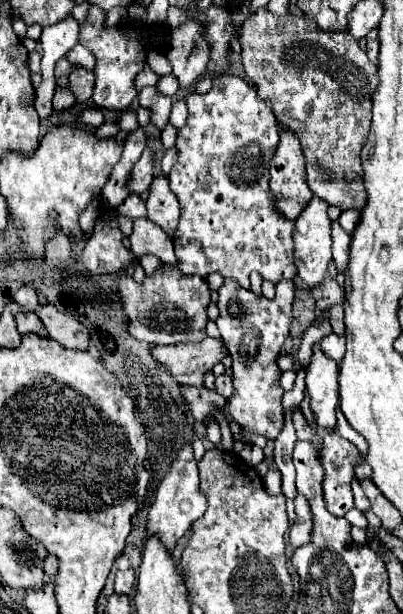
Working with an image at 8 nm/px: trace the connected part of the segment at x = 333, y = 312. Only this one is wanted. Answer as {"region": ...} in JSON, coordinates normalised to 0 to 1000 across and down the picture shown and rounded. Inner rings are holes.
{"region":[[[829,493],[814,500],[814,510],[819,510],[819,529],[824,529],[824,539],[839,546],[839,533],[854,533],[854,503],[849,503],[849,493]]]}

